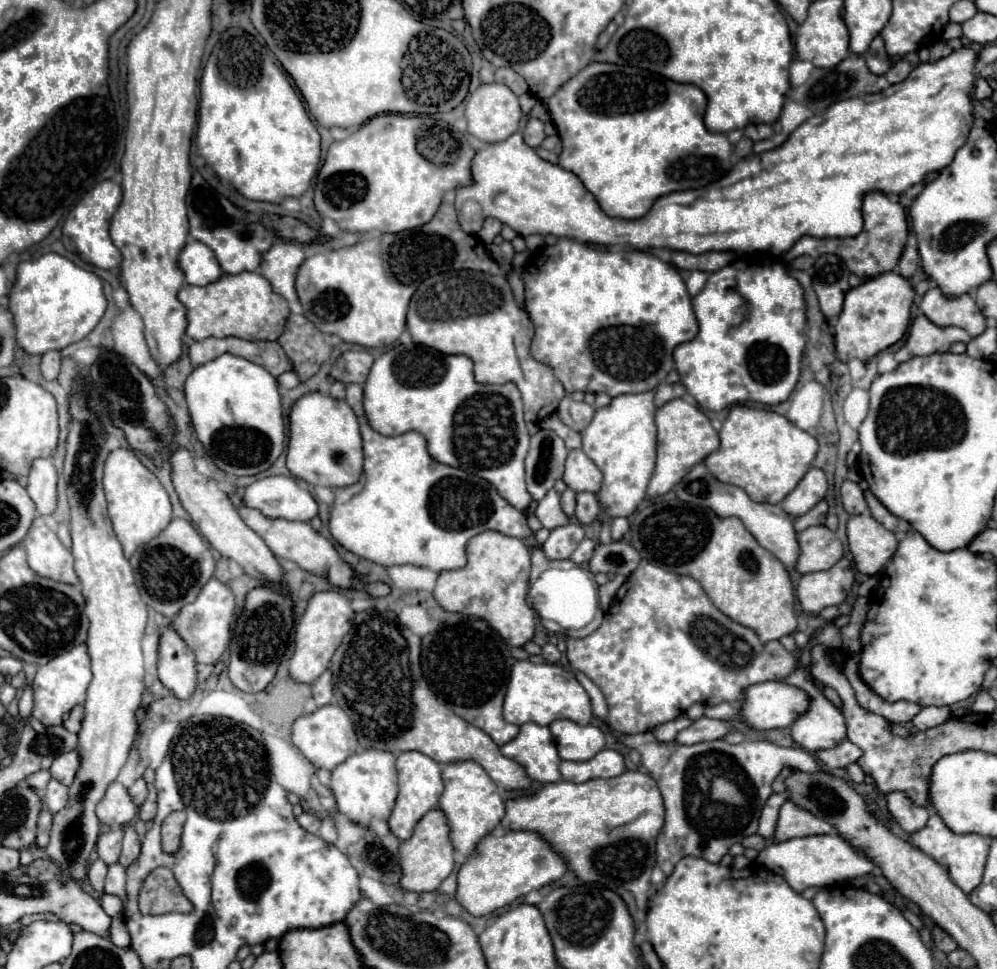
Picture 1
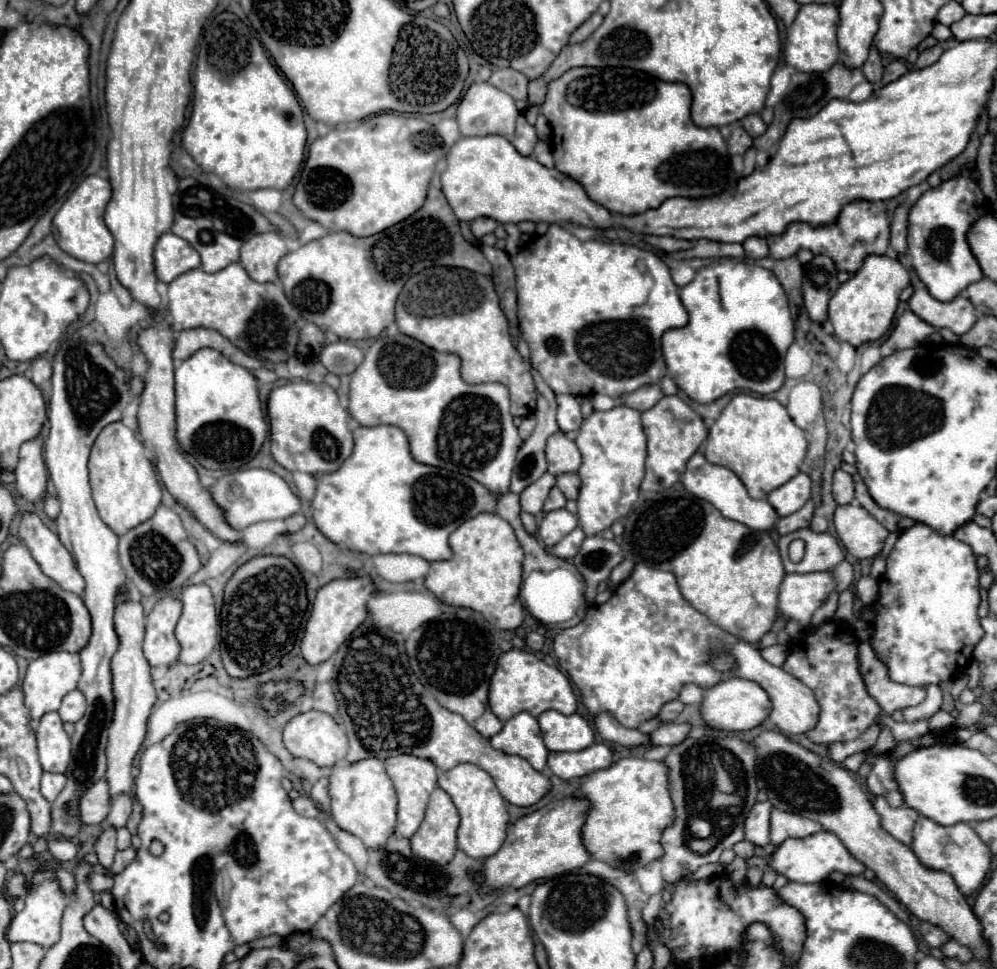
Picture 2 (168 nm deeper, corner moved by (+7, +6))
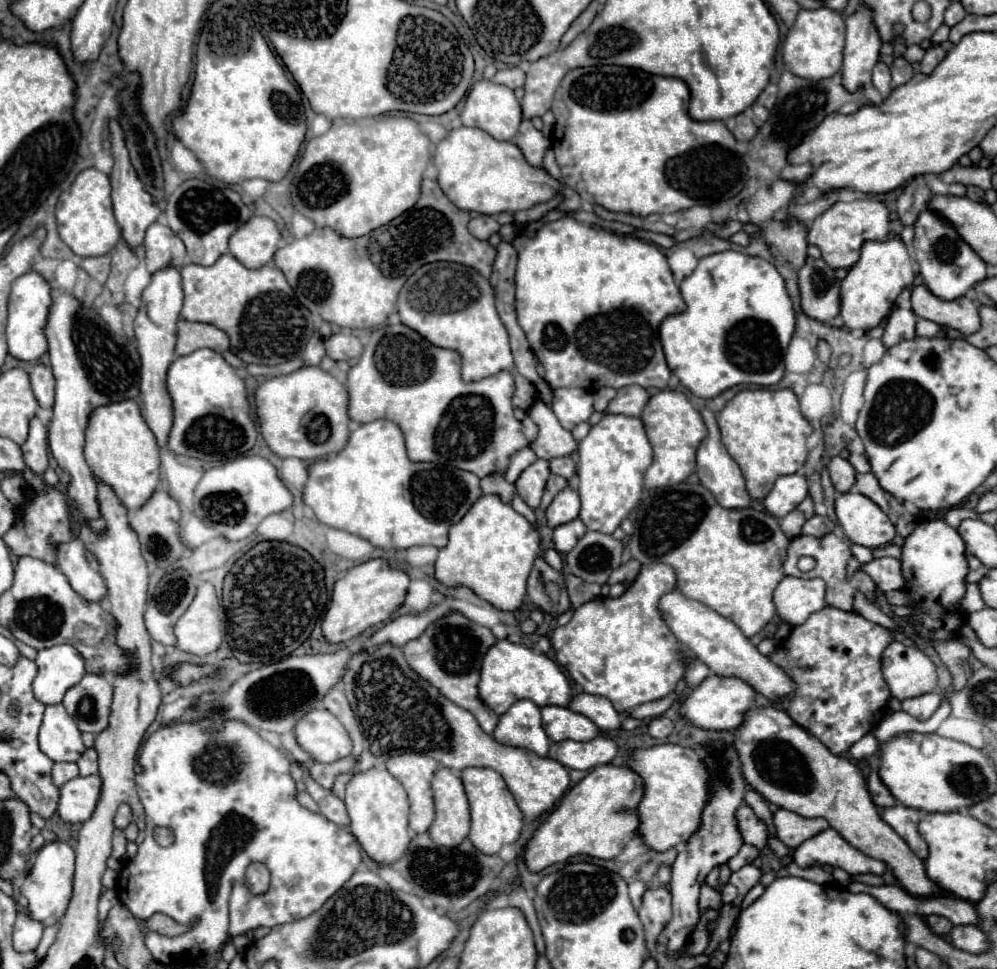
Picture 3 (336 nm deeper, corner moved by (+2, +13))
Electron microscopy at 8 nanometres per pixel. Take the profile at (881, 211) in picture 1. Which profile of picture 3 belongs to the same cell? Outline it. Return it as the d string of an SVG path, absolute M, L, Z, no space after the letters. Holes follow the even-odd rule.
M856 199L856 201L836 201L828 211L818 215L808 229L808 243L818 245L822 259L838 269L850 269L860 259L860 249L866 241L884 241L890 231L890 213L882 201L876 199Z

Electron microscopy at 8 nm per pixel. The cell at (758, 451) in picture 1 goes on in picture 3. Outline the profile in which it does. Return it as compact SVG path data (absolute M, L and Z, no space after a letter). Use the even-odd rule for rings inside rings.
M778 384L772 389L744 389L736 393L732 401L726 403L726 407L718 415L718 427L722 433L722 443L726 445L730 457L740 465L746 487L752 499L762 499L766 493L770 493L776 477L796 473L804 461L806 461L806 437L812 433L812 425L802 417L798 409L798 399L790 389L779 389Z

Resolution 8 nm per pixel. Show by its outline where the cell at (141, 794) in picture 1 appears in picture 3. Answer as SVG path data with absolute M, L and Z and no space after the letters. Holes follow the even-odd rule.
M122 803L122 805L118 807L118 811L116 811L114 825L116 825L118 829L126 829L126 827L130 825L130 821L132 821L132 809L130 809L130 805Z

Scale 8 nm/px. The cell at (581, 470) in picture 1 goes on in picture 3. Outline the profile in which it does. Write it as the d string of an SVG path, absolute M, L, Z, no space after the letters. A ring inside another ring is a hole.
M536 401L530 407L530 417L540 429L538 439L530 443L540 459L550 461L556 457L574 455L578 451L578 441L568 429L562 429L560 421L554 417L554 411L546 403Z

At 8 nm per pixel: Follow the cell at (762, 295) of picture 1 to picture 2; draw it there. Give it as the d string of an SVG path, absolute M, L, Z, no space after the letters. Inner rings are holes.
M729 260L727 266L705 266L697 270L697 274L689 264L679 262L675 268L671 268L671 276L673 282L681 288L679 296L685 310L689 312L689 322L683 328L671 328L661 336L667 372L675 380L675 384L691 400L701 404L711 404L713 400L733 390L749 390L757 394L771 394L779 390L785 382L783 358L793 342L795 326L789 312L785 290L775 278L775 274L755 264Z

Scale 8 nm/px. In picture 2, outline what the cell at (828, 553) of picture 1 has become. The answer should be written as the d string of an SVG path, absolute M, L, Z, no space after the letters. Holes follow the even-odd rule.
M803 528L803 530L791 532L789 536L779 538L777 544L779 544L779 552L781 552L787 574L831 572L831 570L835 570L835 566L839 562L845 560L845 554L843 554L839 542L827 532L817 534L817 532L809 530L809 528ZM793 540L803 540L805 542L805 556L803 556L803 560L799 564L793 564L789 560L789 554L787 554L787 548L789 548L789 544Z

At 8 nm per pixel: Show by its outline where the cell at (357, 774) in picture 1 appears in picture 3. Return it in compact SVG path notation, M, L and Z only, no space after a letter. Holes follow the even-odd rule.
M384 765L354 773L350 783L346 785L344 803L350 817L350 831L370 859L390 865L406 853L412 839L408 831L408 797L402 783L392 777Z

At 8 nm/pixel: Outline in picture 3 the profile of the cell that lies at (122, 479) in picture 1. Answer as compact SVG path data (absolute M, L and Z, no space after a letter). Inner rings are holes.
M132 399L98 407L90 415L84 455L94 477L104 485L110 485L110 489L114 489L116 497L122 501L122 505L126 505L128 511L146 505L146 501L158 489L160 451L152 431L140 415L138 403Z

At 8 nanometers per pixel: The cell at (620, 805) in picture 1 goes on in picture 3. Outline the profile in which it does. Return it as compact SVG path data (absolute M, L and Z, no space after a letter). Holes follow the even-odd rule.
M664 743L632 751L626 767L642 777L644 795L636 807L640 821L638 837L654 851L666 851L686 843L698 829L702 807L708 801L708 773L700 757L688 747Z

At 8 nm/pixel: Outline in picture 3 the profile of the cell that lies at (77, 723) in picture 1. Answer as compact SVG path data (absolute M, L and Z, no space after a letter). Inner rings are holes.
M84 675L82 681L66 691L62 705L76 721L80 731L98 735L108 725L112 703L112 683L104 675Z

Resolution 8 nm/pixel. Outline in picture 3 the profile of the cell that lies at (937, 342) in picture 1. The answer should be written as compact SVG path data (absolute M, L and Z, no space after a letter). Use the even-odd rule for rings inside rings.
M894 309L888 317L882 343L884 347L892 347L898 341L916 337L916 315L910 309Z

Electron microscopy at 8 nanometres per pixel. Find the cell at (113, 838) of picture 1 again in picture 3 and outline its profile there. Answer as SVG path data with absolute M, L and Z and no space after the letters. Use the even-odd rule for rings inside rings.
M122 829L114 831L114 841L112 841L112 857L114 859L122 859L126 853L126 837Z

